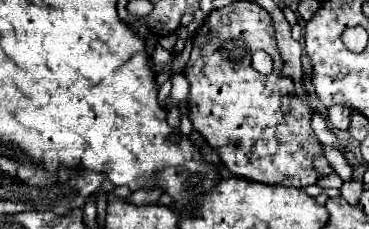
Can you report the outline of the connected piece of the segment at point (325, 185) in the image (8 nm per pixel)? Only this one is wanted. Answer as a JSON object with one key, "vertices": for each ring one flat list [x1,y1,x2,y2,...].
{"vertices":[[328,173,328,175,318,175,316,179,316,185,322,187,322,189,330,189,330,187,340,187,342,185,342,179,336,175,336,173]]}

